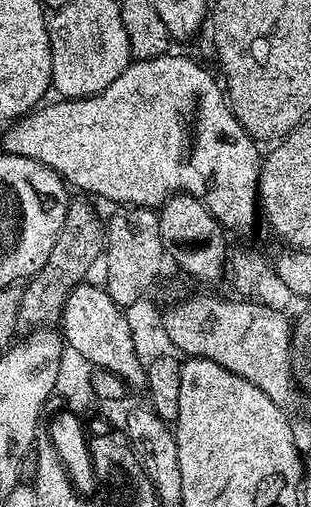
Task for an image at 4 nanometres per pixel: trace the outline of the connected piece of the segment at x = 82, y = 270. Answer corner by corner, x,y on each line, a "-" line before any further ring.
70,199
63,230
59,238
55,238
55,246
51,246
51,258
47,258
45,265
34,276
30,276
20,289
17,327
22,333
28,334
39,328
56,325
60,321
71,290
86,283
90,279
89,271
96,264
98,267
105,251
106,231
103,220
97,217
96,210
87,201

